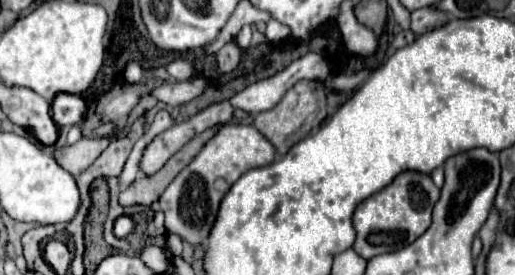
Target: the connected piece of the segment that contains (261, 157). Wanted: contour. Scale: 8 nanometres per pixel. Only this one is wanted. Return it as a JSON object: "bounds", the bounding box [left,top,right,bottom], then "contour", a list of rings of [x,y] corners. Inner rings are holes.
{"bounds":[162,125,276,245],"contour":[[[224,125],[194,157],[194,161],[178,173],[178,177],[168,185],[162,193],[162,209],[166,213],[166,233],[174,233],[188,241],[190,245],[202,245],[218,217],[220,201],[226,191],[234,185],[234,181],[252,167],[270,165],[276,159],[276,151],[272,143],[256,131],[254,125]],[[224,179],[226,183],[220,183]]]}

